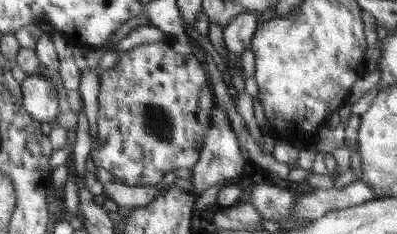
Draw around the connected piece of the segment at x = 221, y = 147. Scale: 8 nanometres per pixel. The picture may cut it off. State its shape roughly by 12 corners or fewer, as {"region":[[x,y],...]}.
{"region":[[211,114],[210,134],[191,170],[191,192],[243,178],[245,160],[229,117]]}

